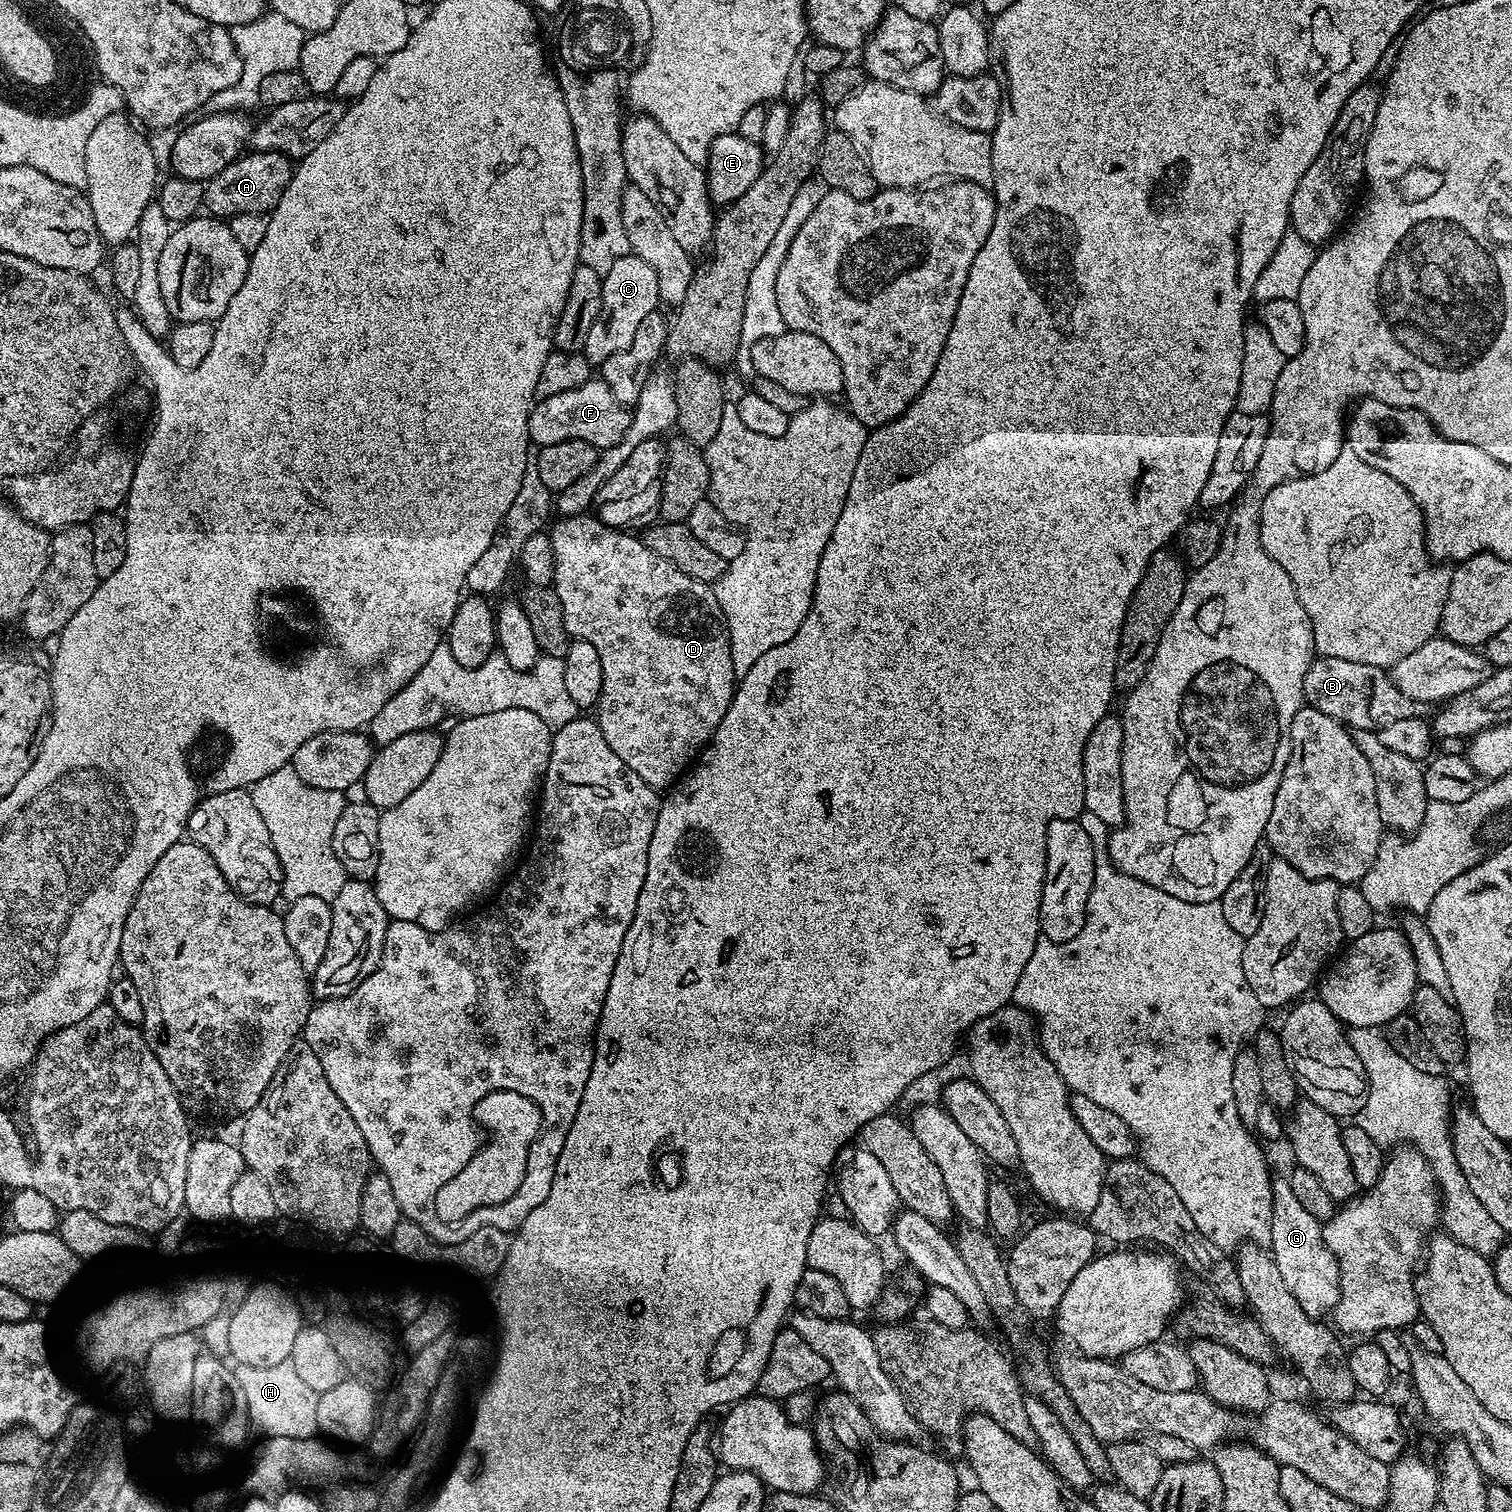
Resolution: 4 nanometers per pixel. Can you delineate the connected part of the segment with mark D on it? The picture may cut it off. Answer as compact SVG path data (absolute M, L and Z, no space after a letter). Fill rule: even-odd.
M595 514L565 516L557 521L557 524L553 523L550 528L554 546L552 587L562 602L562 614L569 637L590 642L590 646L598 650L598 658L602 658L602 690L598 705L598 723L602 730L602 738L610 742L610 750L614 750L614 754L618 754L618 758L622 758L622 762L626 762L626 766L634 770L634 774L638 774L642 782L657 790L671 789L689 771L690 765L711 741L730 706L732 697L736 694L738 673L732 661L728 623L718 606L718 598L709 585L690 578L690 574L678 570L678 566L672 561L654 554L654 550L650 550L650 546L646 546L639 535L631 536L631 531L606 526Z

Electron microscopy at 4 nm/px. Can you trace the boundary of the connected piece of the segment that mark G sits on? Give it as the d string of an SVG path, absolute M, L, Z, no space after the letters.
M1275 1177L1272 1181L1272 1204L1271 1204L1271 1238L1268 1241L1270 1253L1275 1264L1278 1266L1283 1282L1290 1288L1290 1292L1297 1298L1299 1305L1311 1317L1321 1319L1328 1312L1331 1313L1340 1297L1340 1271L1333 1252L1325 1246L1321 1230L1323 1225L1316 1217L1304 1210L1292 1192L1290 1181L1287 1177Z

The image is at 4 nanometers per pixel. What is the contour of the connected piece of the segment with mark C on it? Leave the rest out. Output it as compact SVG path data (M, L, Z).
M629 254L618 259L610 272L602 276L602 310L590 326L590 334L586 338L584 357L594 366L604 363L610 354L618 354L618 350L626 350L630 342L634 342L634 334L638 325L646 314L657 311L661 303L660 291L658 290L658 274L650 262L646 262L641 256Z

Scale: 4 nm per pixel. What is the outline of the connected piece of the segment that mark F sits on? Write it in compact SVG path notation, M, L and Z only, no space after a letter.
M599 378L587 380L566 394L552 394L545 400L537 399L528 419L528 439L541 446L567 440L590 442L598 450L613 448L623 438L632 422L632 413L610 394L610 386Z

